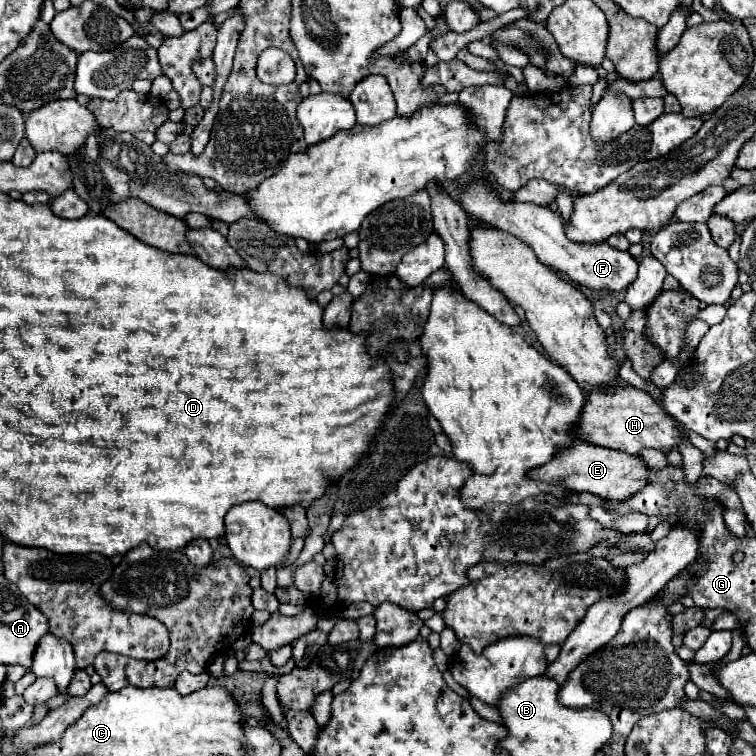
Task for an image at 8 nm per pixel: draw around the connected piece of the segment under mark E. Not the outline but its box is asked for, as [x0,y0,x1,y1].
[532,441,650,501]

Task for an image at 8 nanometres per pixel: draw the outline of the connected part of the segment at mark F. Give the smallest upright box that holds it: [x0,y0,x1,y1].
[462,181,638,293]

